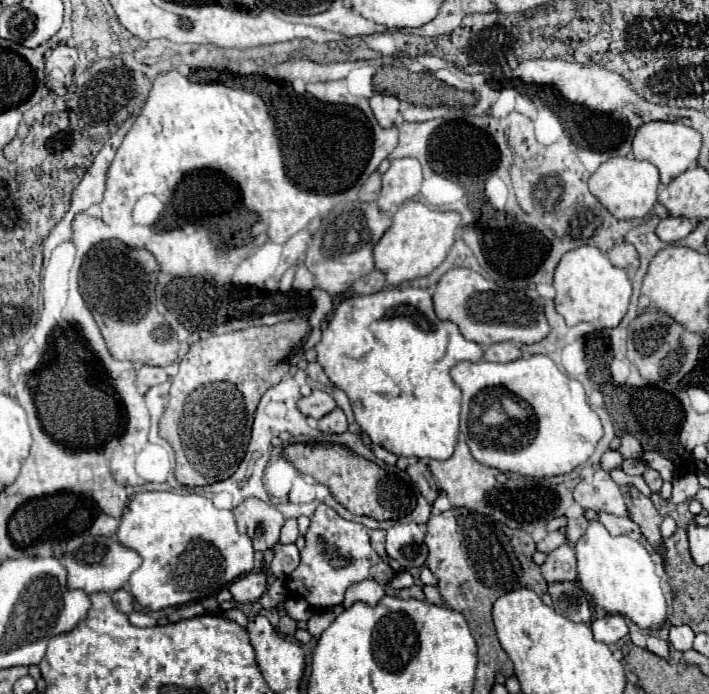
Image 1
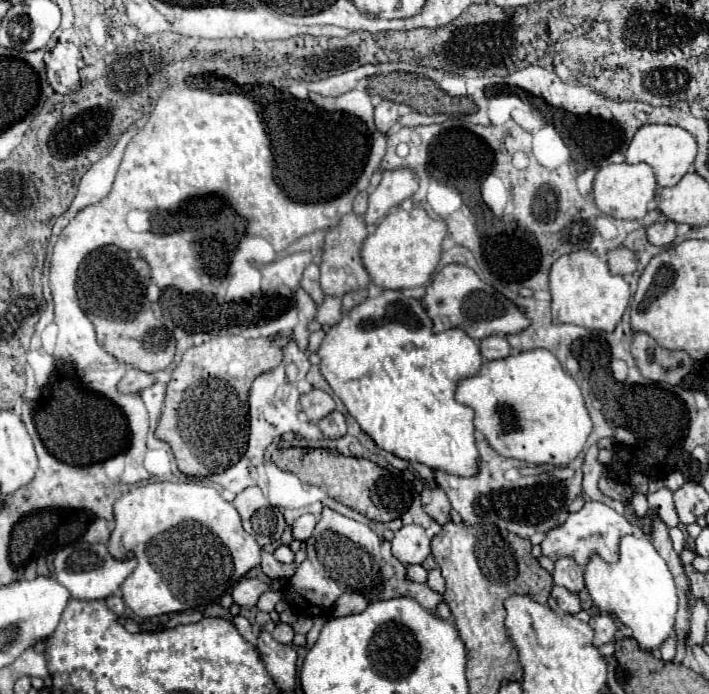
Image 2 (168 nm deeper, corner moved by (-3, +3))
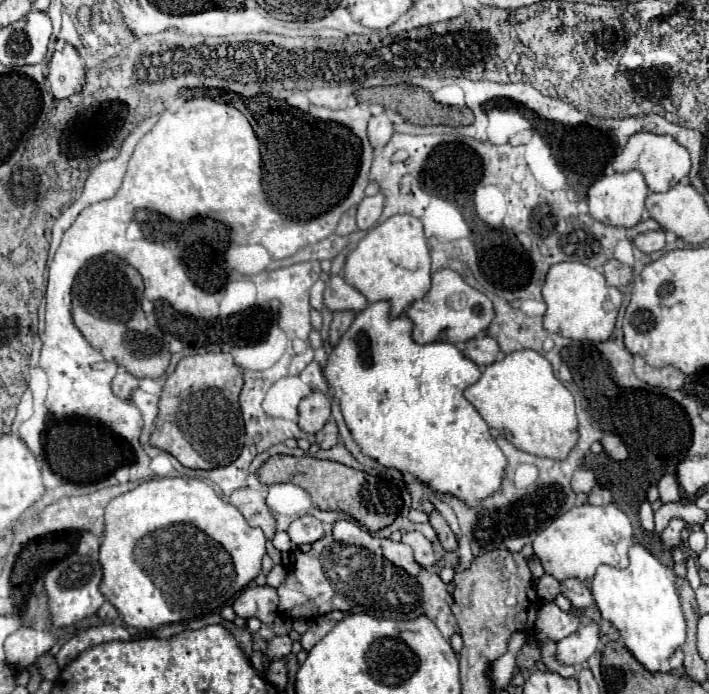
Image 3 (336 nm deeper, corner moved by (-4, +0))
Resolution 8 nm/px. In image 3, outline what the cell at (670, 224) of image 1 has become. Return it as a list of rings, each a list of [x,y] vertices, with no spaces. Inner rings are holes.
[[[648,231],[648,233],[642,233],[634,239],[634,245],[644,251],[644,253],[654,253],[654,251],[660,251],[664,249],[666,241],[664,241],[664,231]]]

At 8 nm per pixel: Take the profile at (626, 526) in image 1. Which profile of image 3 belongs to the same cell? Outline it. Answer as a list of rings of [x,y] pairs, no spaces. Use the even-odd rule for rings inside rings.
[[[582,503],[580,507],[572,507],[558,519],[550,523],[538,537],[534,539],[534,555],[542,561],[542,567],[548,575],[558,581],[576,577],[584,583],[590,583],[596,569],[600,565],[612,565],[624,569],[628,565],[628,549],[634,545],[632,523],[616,505],[590,505]]]

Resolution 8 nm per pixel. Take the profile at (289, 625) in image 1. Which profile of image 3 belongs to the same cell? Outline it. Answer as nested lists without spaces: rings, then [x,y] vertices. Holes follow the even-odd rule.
[[[288,635],[284,637],[274,637],[270,643],[268,643],[268,651],[266,651],[266,657],[268,661],[276,661],[276,659],[286,659],[292,651],[292,641]]]

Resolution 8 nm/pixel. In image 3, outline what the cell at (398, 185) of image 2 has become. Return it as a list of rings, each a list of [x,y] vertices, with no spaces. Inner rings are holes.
[[[378,193],[374,197],[366,197],[360,205],[358,205],[358,211],[356,211],[356,223],[358,223],[358,229],[366,231],[370,227],[376,225],[376,221],[380,219],[382,215],[382,209],[384,209],[384,195]]]

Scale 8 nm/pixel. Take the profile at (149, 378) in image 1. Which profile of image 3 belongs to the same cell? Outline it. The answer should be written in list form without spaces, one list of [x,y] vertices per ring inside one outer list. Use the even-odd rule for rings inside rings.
[[[120,369],[116,373],[116,377],[112,379],[112,391],[120,399],[128,399],[136,387],[138,387],[138,379],[134,375],[130,375],[128,371],[124,371],[124,369]]]

